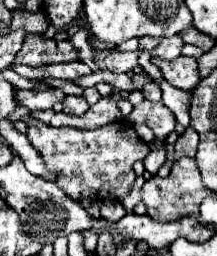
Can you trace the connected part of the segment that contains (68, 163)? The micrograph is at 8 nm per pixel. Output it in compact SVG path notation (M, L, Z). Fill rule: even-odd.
M31 115L21 117L27 125L27 139L39 151L49 169L59 171L57 185L75 201L81 199L121 199L131 191L135 181L133 163L149 155L149 145L139 139L133 125L117 121L101 129L83 131L73 127L51 127Z

